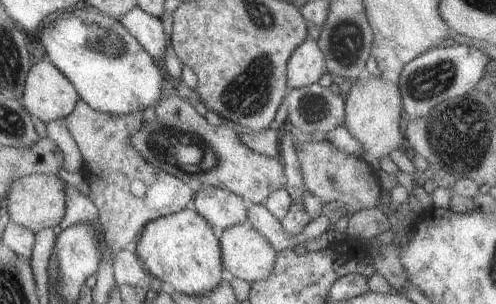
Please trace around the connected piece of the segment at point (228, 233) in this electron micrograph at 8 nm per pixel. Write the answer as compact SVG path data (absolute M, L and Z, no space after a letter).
M250 221L224 229L219 245L222 266L228 276L251 284L272 274L277 250L251 226Z

